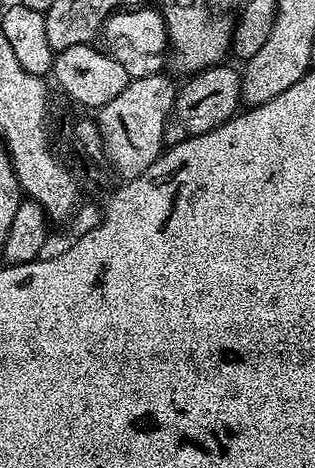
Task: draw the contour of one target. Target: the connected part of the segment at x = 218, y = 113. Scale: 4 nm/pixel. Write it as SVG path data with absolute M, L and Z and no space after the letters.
M228 66L206 68L203 72L196 72L184 84L177 88L175 105L171 111L171 119L167 122L168 145L179 144L191 136L205 134L217 126L221 126L240 111L243 95L241 94L240 73Z

